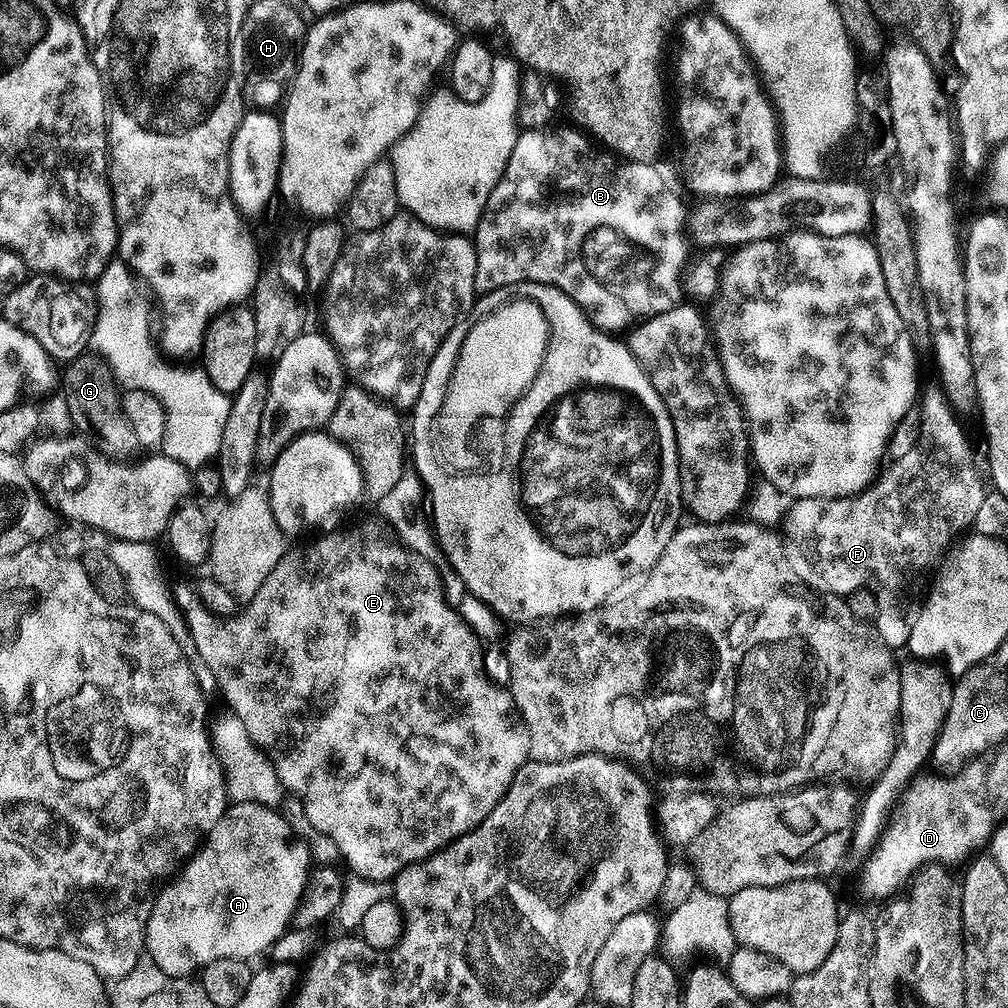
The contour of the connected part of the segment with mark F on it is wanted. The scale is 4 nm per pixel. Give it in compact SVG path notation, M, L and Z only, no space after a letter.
M924 392L919 411L921 439L932 446L938 461L909 454L897 459L885 476L883 473L864 491L857 492L854 496L840 496L836 500L828 500L824 496L793 499L782 521L782 536L787 547L800 555L791 557L790 567L793 573L809 589L812 587L821 588L824 592L837 592L843 598L864 589L870 590L877 602L874 631L880 641L893 650L903 649L907 645L912 622L920 613L930 573L939 565L957 537L971 529L968 527L975 522L976 515L981 515L986 495L981 469L979 472L976 468L966 432L947 395L942 392L939 396L934 396Z

